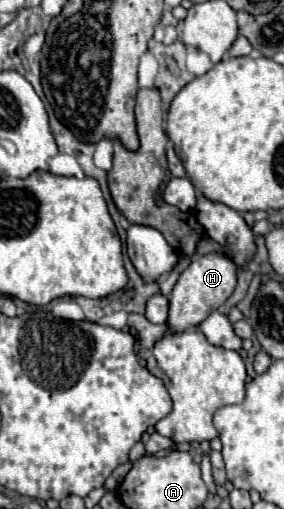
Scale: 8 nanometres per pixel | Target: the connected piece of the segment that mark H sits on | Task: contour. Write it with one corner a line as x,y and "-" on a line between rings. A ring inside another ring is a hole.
219,253
195,257
187,265
187,269
179,275
171,291
167,327
173,333
183,333
191,327
199,327
215,309
219,309
231,297
235,283
237,283
237,265
229,257
221,257

